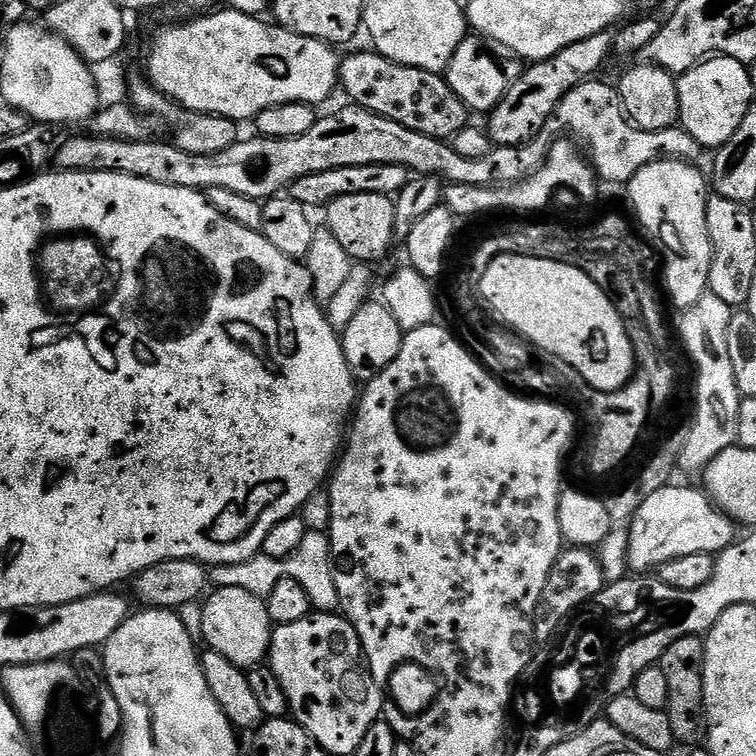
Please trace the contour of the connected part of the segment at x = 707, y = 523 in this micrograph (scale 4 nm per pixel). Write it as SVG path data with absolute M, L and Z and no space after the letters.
M669 486L650 494L642 506L638 506L638 514L634 514L627 525L630 538L628 567L633 573L651 573L674 558L686 558L686 554L719 554L733 543L733 525L715 507L710 506L708 493L696 488Z

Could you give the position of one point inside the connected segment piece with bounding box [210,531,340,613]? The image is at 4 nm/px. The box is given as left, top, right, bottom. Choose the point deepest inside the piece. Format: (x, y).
(312, 564)

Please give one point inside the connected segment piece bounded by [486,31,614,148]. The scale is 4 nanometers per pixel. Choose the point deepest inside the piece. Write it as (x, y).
(529, 105)

